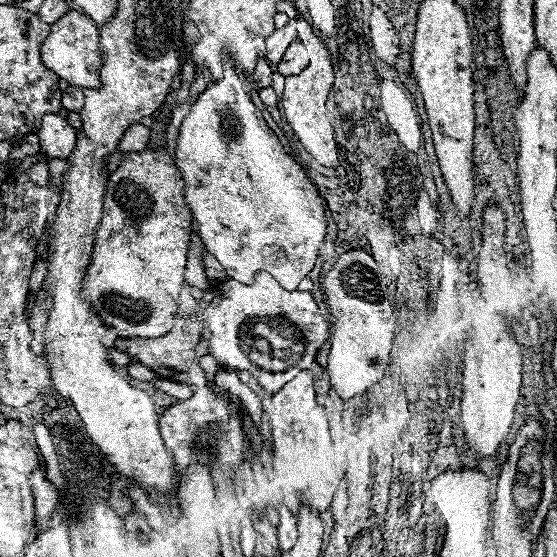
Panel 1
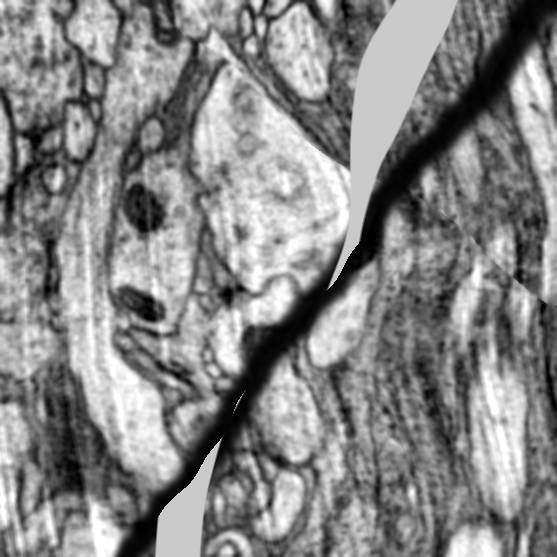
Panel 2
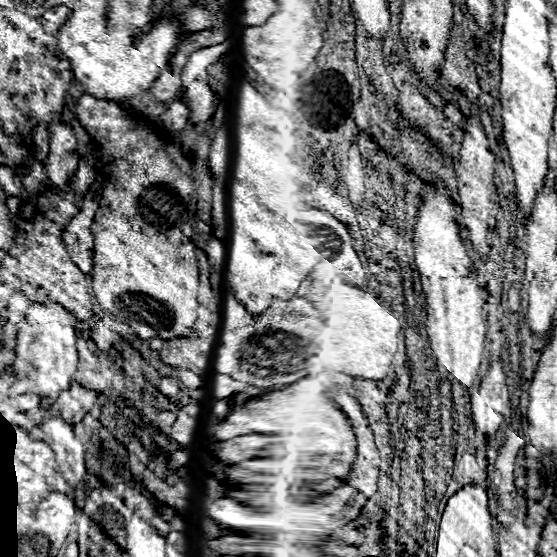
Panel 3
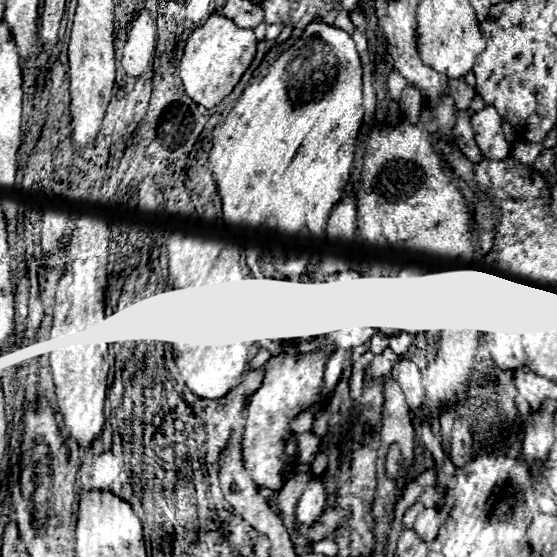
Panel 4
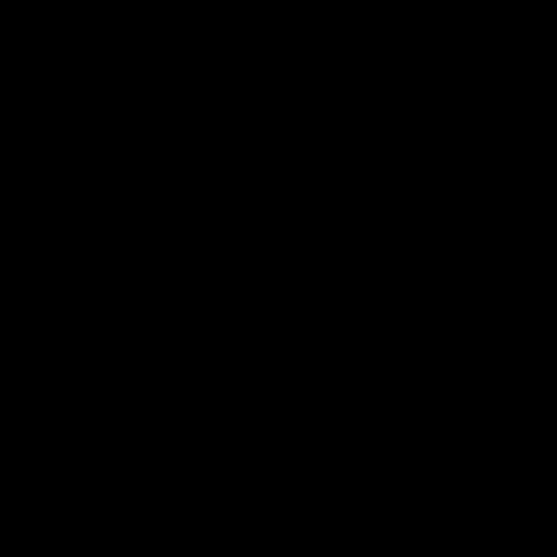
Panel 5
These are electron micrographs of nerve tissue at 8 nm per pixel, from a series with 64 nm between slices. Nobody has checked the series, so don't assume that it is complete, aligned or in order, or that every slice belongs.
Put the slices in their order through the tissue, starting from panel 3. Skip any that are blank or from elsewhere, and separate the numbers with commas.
3, 4, 1, 2

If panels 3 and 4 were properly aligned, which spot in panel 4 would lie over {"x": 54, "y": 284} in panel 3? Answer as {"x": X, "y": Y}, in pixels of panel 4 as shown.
{"x": 518, "y": 258}

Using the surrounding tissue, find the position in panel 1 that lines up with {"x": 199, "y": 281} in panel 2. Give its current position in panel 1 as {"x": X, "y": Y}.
{"x": 191, "y": 272}

